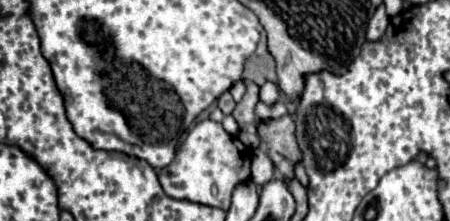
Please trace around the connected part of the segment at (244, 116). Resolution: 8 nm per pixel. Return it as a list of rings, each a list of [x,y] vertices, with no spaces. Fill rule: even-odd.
[[[246,80],[246,86],[248,86],[246,96],[242,98],[242,102],[236,104],[236,108],[232,112],[232,116],[236,118],[236,122],[238,122],[240,128],[246,128],[246,126],[250,126],[256,120],[254,106],[258,102],[258,86],[254,82],[250,82],[250,80]]]

